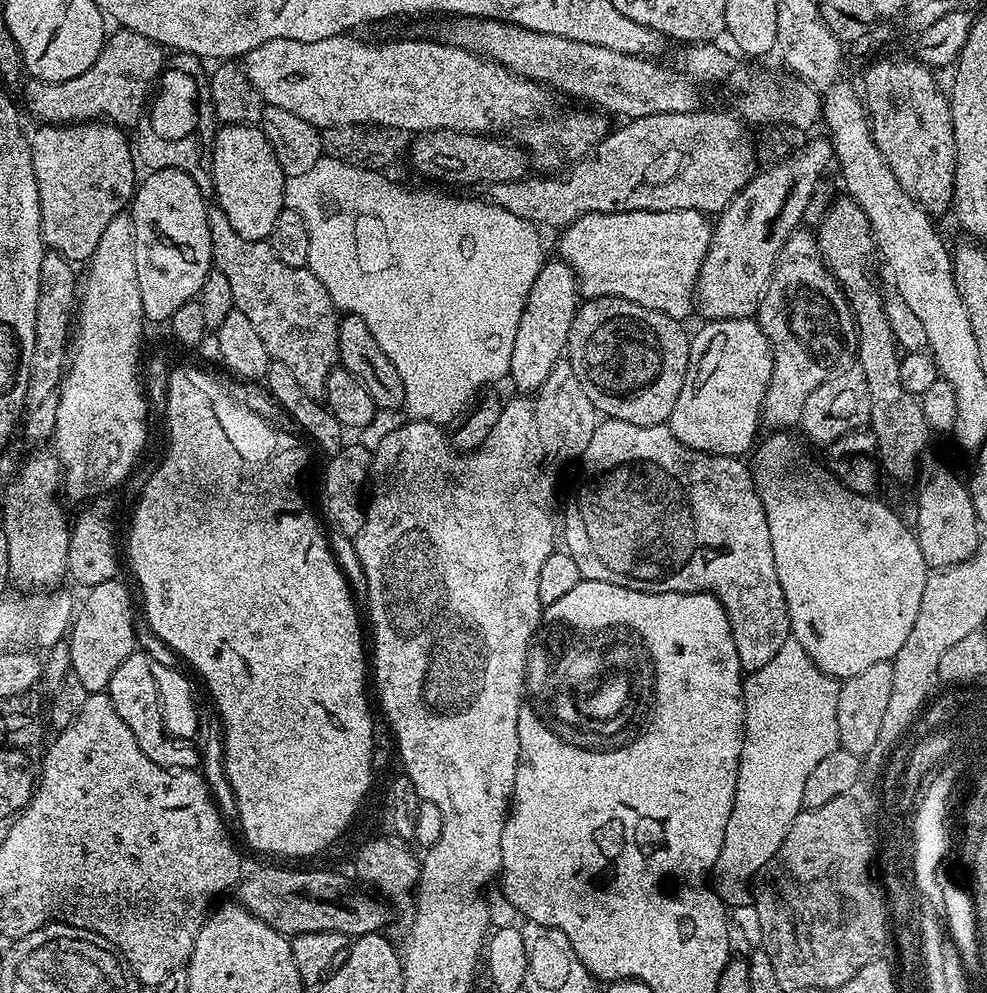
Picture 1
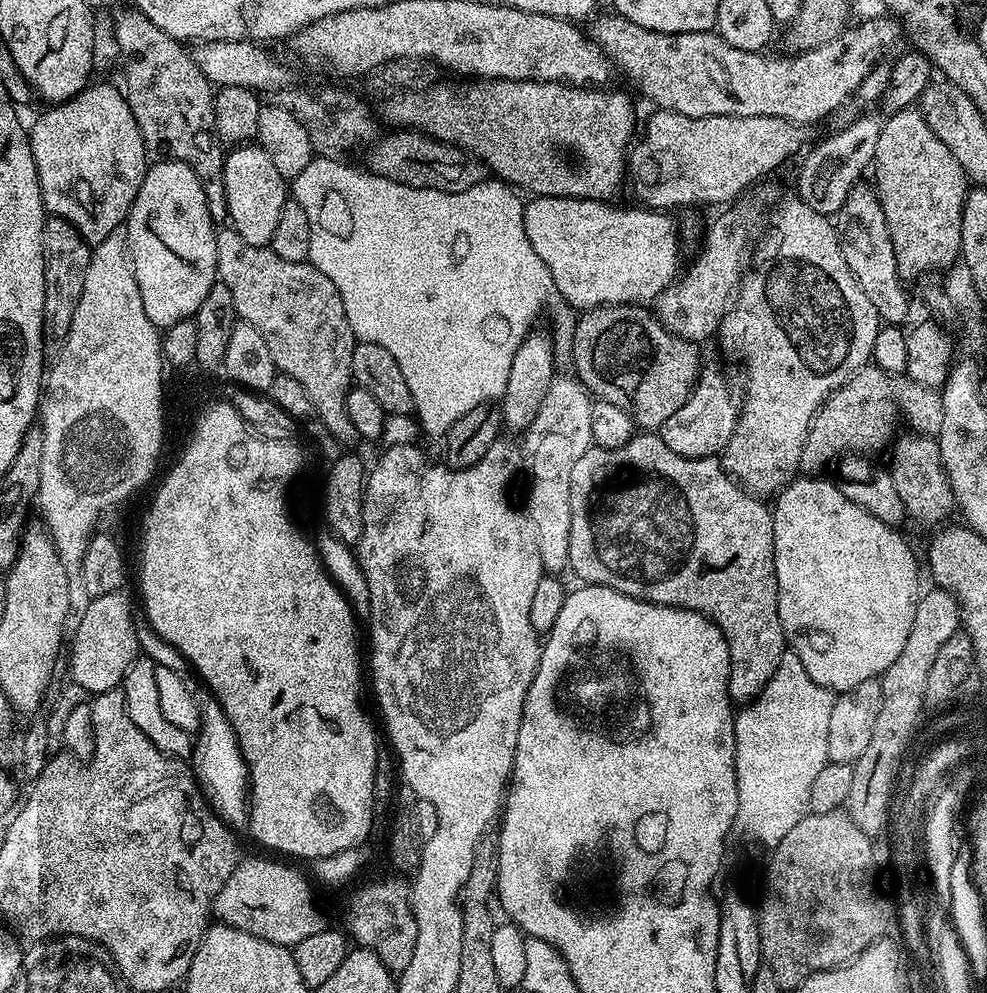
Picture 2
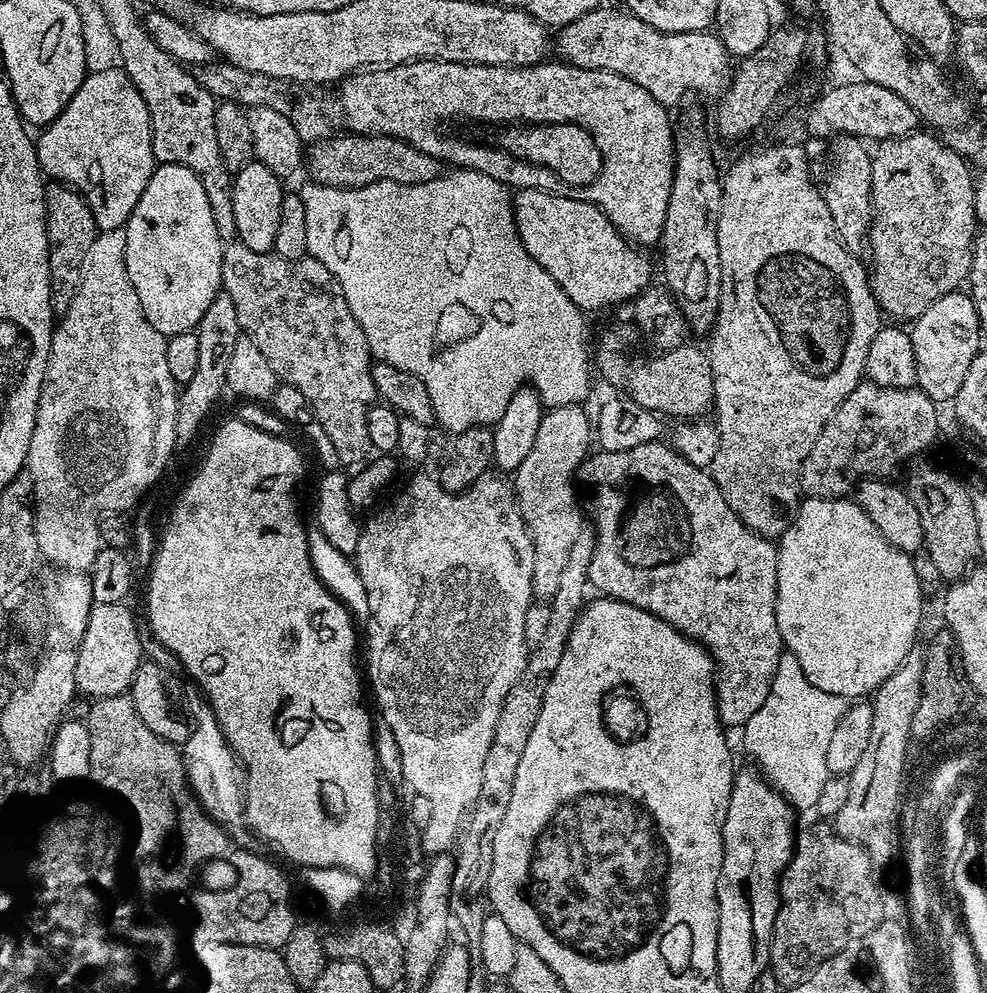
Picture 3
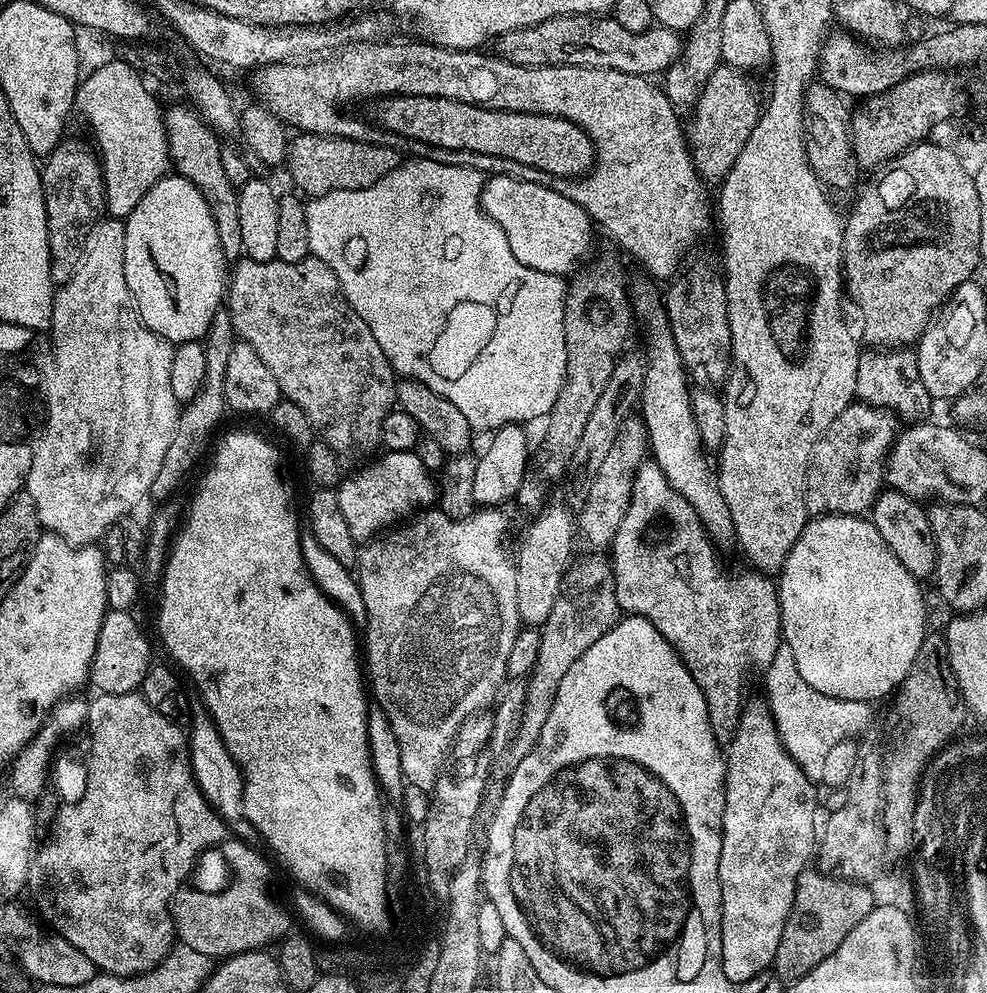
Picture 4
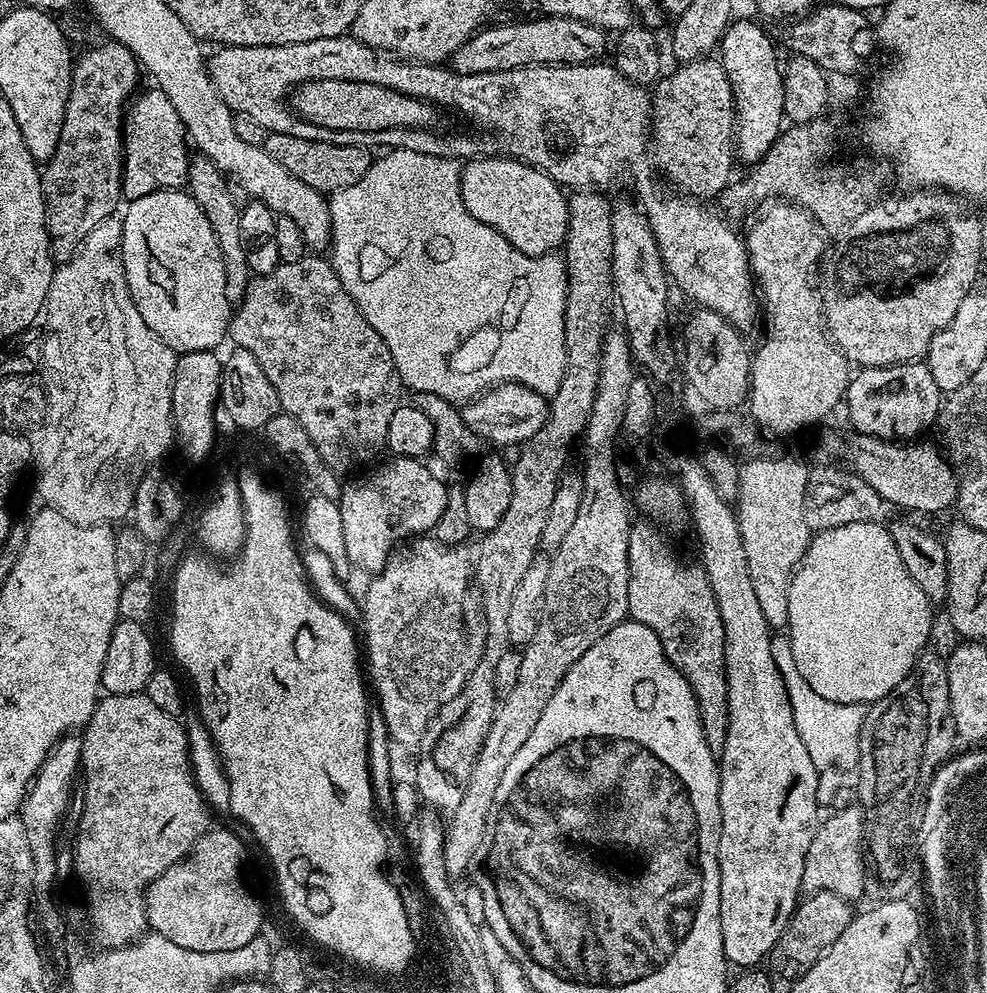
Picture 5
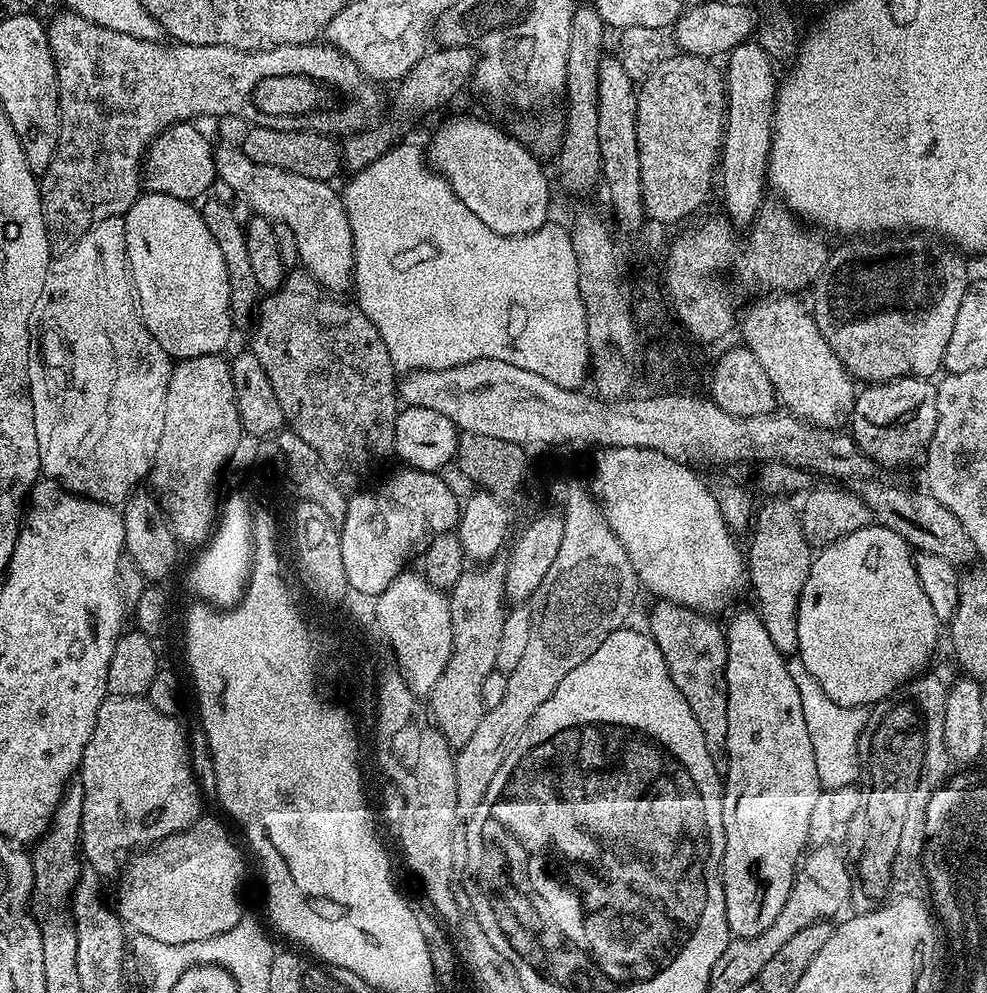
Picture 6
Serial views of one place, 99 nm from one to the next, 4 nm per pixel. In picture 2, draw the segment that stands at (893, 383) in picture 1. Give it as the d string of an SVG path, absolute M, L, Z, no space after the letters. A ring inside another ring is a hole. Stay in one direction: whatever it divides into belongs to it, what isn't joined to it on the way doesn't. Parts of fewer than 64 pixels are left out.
M911 430L902 432L890 445L890 453L892 452L890 471L894 478L894 487L902 498L904 511L927 526L943 525L949 519L947 516L956 508L956 495L952 492L948 475L945 474L940 461L939 443L922 432Z

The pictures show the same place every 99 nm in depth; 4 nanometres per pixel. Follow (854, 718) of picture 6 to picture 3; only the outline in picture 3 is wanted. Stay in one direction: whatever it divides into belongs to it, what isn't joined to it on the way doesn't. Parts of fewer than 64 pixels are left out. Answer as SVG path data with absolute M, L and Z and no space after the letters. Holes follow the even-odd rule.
M785 651L778 662L778 670L774 673L774 682L770 682L770 694L766 694L766 702L754 713L754 718L746 722L742 729L744 748L756 759L755 767L766 777L769 784L777 792L783 794L793 809L815 809L818 794L830 775L826 766L826 749L830 737L834 734L834 726L847 710L849 701L838 694L826 694L826 690L818 690L806 674L802 674L802 666L798 666L798 658Z

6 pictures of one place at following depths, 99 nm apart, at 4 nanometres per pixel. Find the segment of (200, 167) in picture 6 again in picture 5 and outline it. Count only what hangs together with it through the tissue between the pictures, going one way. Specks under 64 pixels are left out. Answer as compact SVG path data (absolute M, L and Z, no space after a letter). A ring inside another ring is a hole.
M155 86L149 88L149 92L142 93L141 91L131 101L124 119L124 191L122 196L128 202L142 198L146 194L154 194L158 190L167 188L180 190L188 183L190 141L185 133L182 118L178 118L178 110L174 110L174 105L170 102L170 98L166 98L164 92Z

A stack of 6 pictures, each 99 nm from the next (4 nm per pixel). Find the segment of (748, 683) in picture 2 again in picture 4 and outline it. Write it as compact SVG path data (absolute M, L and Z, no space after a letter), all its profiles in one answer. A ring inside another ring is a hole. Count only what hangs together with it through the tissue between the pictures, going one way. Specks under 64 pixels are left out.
M651 458L645 459L636 470L630 506L622 524L613 534L611 552L610 563L618 606L625 613L646 618L656 627L658 634L672 644L706 698L714 738L721 746L731 744L744 713L744 687L748 684L748 672L755 668L768 668L782 643L777 581L771 575L755 570L731 576L720 565L721 553L702 526L698 514L694 514L694 506L690 506L690 502L686 502L686 498L682 498L682 494L678 494L670 482L666 482L662 470Z

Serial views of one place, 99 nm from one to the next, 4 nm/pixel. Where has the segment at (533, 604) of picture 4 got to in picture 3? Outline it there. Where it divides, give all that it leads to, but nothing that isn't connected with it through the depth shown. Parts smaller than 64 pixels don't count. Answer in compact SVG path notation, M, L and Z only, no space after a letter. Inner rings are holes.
M574 403L547 409L538 426L534 446L530 446L530 454L526 454L522 466L518 466L514 473L516 501L534 546L532 594L540 602L551 602L557 593L570 548L577 541L582 527L572 472L573 476L579 473L580 463L589 455L588 438L590 442L594 428L590 416L588 420L587 414L580 408L583 407L579 403Z

